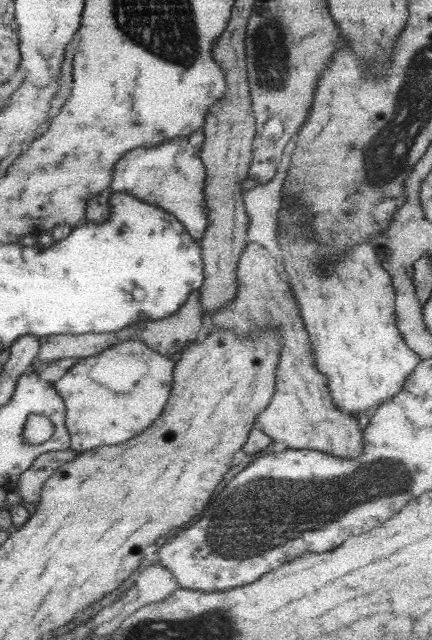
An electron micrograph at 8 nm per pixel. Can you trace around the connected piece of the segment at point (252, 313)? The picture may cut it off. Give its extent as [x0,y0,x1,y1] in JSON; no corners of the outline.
[208,242,363,459]

